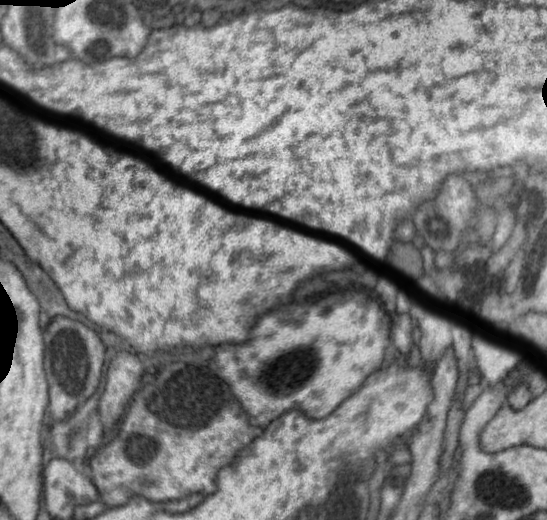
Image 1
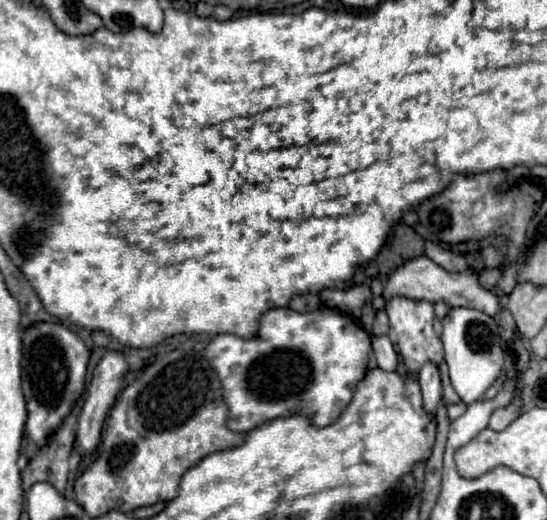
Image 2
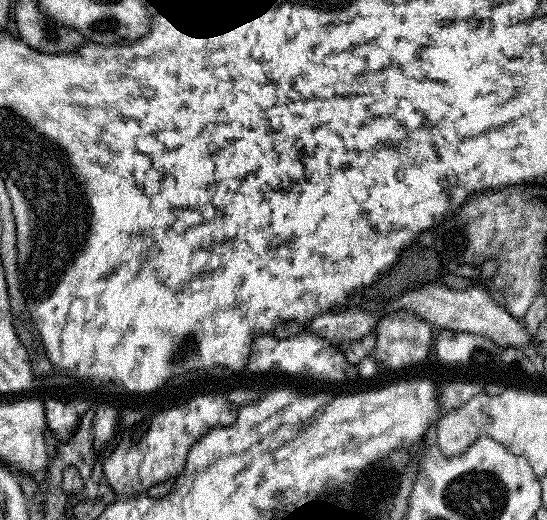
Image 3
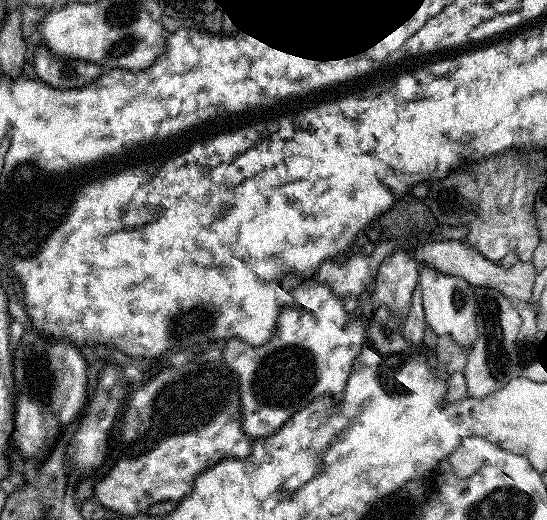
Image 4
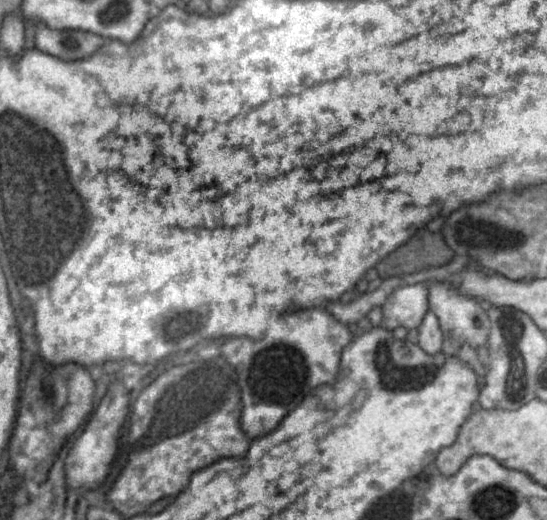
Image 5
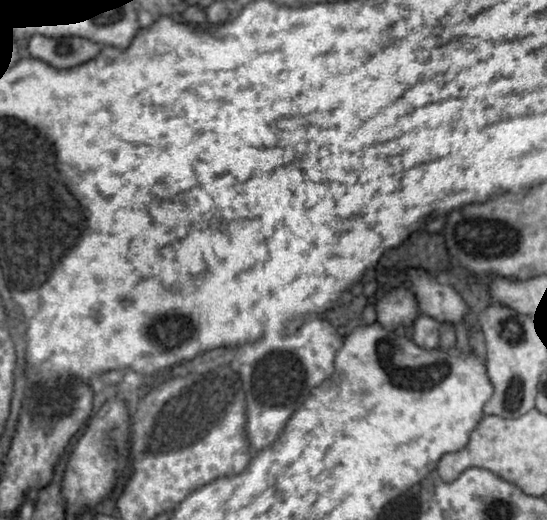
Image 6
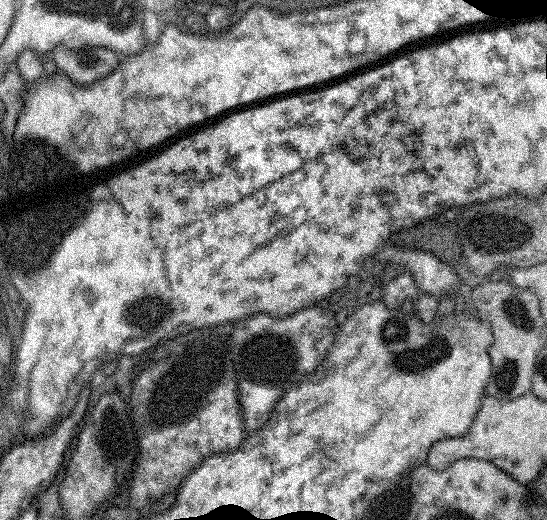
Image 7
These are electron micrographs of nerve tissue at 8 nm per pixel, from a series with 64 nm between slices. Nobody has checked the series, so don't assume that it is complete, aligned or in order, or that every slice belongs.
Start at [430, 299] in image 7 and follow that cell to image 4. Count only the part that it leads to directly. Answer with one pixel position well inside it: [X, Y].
[415, 325]

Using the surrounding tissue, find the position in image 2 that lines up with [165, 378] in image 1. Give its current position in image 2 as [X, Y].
[154, 370]

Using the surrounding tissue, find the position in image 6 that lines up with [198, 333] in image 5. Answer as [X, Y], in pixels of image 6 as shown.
[199, 342]

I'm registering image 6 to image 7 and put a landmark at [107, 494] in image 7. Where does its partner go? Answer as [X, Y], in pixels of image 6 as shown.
[105, 503]

